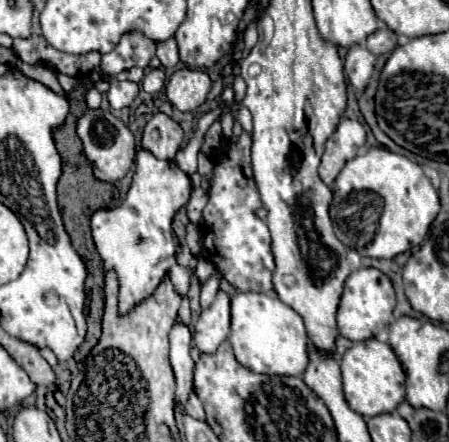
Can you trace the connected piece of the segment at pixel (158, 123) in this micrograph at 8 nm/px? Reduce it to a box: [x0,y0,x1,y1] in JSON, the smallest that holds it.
[142,113,184,159]

